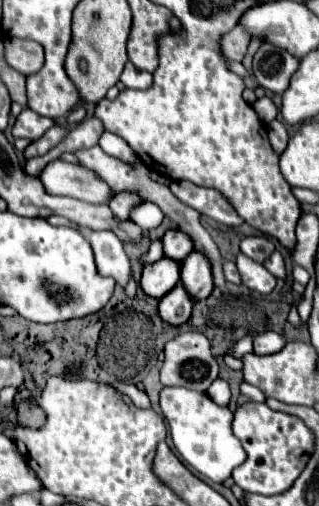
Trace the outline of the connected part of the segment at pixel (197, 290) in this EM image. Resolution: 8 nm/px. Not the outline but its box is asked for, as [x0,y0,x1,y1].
[181,250,211,300]

